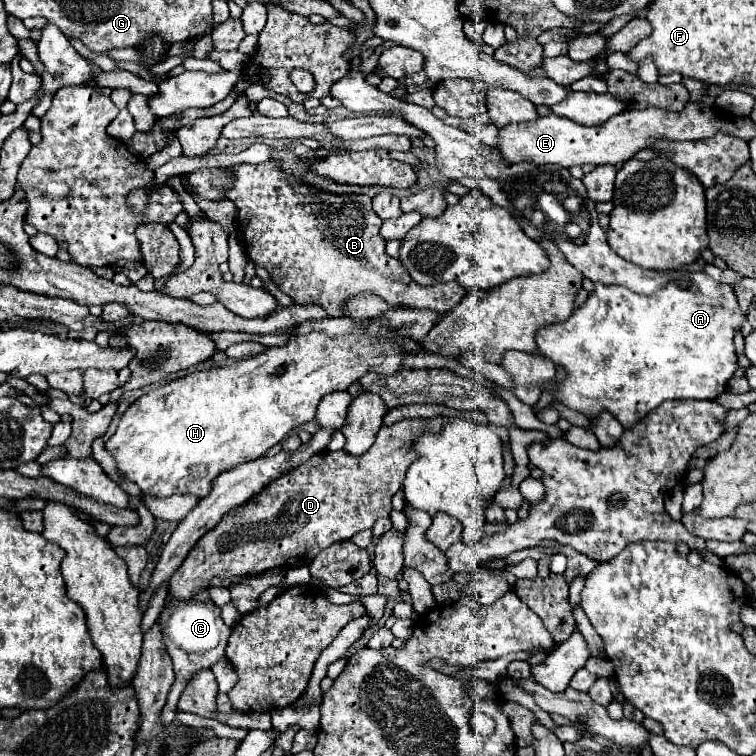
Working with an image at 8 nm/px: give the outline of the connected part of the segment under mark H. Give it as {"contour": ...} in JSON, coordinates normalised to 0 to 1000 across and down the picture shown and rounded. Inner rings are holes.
{"contour":[[[429,439],[384,444],[376,458],[352,460],[341,471],[312,476],[296,487],[246,495],[190,521],[164,545],[153,574],[140,585],[140,595],[153,606],[156,619],[167,632],[185,643],[188,653],[214,659],[228,653],[257,653],[267,659],[278,651],[280,635],[291,624],[344,606],[352,595],[373,585],[389,566],[415,556],[426,524],[458,516],[484,492],[524,497],[534,487],[532,463],[553,468],[558,455],[534,444],[500,447],[489,442],[455,442],[437,447]]]}

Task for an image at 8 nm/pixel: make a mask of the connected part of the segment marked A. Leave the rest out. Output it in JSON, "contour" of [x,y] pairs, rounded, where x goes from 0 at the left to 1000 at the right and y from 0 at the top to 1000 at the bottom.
{"contour":[[[913,360],[910,378],[881,376],[860,392],[841,389],[828,378],[788,376],[778,397],[749,426],[714,434],[709,442],[714,468],[751,492],[743,508],[730,505],[722,513],[733,519],[733,529],[778,553],[796,542],[810,545],[825,566],[836,566],[878,529],[947,529],[976,489],[971,442],[984,423],[968,378],[942,370],[934,360]]]}

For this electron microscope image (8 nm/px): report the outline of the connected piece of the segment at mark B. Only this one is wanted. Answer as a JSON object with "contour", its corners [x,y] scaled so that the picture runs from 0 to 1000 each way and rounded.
{"contour":[[[354,212],[354,214],[347,214],[347,217],[315,217],[310,222],[310,233],[312,233],[312,241],[310,246],[299,254],[299,259],[312,270],[315,275],[315,304],[320,307],[323,317],[325,317],[325,336],[328,341],[339,349],[339,352],[347,352],[354,357],[360,373],[376,386],[381,389],[392,402],[421,402],[426,405],[437,418],[452,418],[452,402],[455,397],[460,397],[463,392],[471,392],[474,386],[492,386],[492,389],[500,389],[505,392],[511,399],[516,402],[534,402],[540,407],[569,407],[569,410],[577,410],[577,413],[595,413],[616,389],[616,384],[603,376],[603,373],[590,373],[590,376],[574,376],[574,378],[556,378],[545,370],[545,365],[537,360],[537,354],[532,354],[529,344],[519,341],[511,336],[511,320],[505,317],[503,312],[503,299],[505,299],[505,291],[497,286],[497,280],[492,278],[492,265],[487,259],[447,259],[447,257],[431,257],[431,254],[418,254],[407,246],[402,246],[399,241],[394,241],[392,235],[376,230],[368,220],[365,220],[365,212]]]}

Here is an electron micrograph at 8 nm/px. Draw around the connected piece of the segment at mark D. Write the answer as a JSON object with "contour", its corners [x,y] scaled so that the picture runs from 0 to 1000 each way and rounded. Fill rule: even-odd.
{"contour":[[[553,553],[529,556],[519,563],[505,563],[495,590],[481,603],[468,606],[455,595],[431,595],[373,632],[360,635],[344,653],[315,669],[312,680],[299,680],[286,698],[262,714],[243,746],[225,765],[222,788],[251,794],[251,788],[275,780],[283,762],[307,765],[344,759],[362,749],[407,749],[421,730],[442,717],[460,714],[471,704],[492,698],[503,683],[516,680],[516,661],[532,643],[540,616],[553,606],[548,598],[550,582],[561,571],[582,571],[587,561],[585,553],[566,558]]]}

